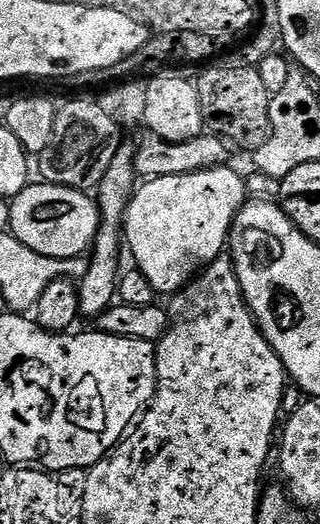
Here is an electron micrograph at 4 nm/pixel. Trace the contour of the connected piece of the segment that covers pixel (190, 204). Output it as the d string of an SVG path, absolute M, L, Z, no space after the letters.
M223 165L194 174L150 178L134 189L133 197L129 199L129 207L125 209L123 242L128 253L130 250L137 261L134 262L136 269L141 270L158 295L176 294L216 258L222 257L229 240L229 229L233 227L233 218L247 201L244 180L229 169L228 165Z

